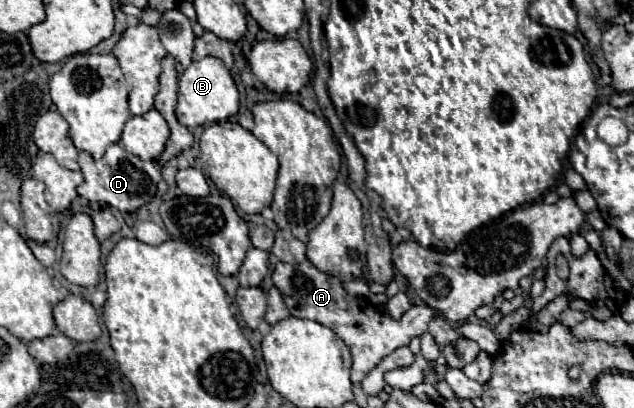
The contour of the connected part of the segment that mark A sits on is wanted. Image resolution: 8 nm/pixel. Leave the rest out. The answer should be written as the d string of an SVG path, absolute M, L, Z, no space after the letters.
M308 260L292 266L292 264L276 264L272 272L274 286L282 292L286 306L292 316L296 318L308 318L316 320L330 330L338 334L338 338L344 340L344 344L352 352L352 382L358 384L366 378L366 374L390 352L394 352L400 346L408 346L414 336L422 336L428 332L428 324L436 318L436 310L422 304L412 306L402 320L392 320L390 316L384 316L376 310L376 306L368 304L364 298L348 296L342 288L342 282L336 276L324 274L316 270Z

